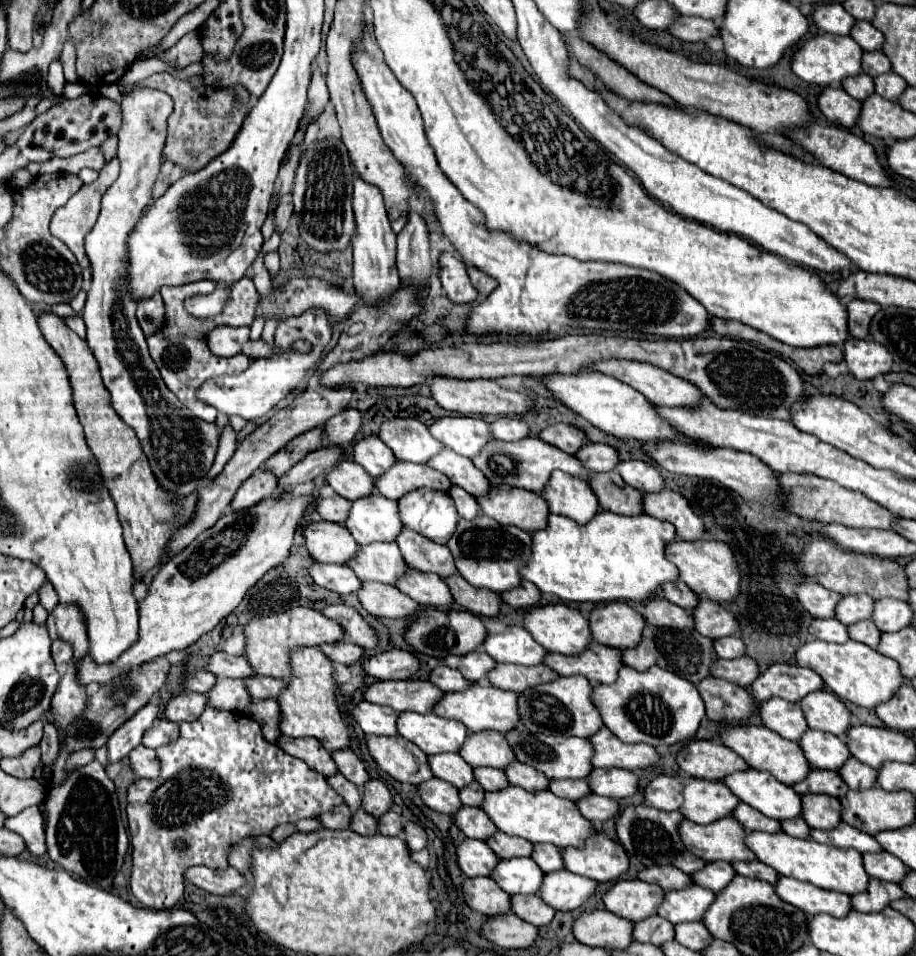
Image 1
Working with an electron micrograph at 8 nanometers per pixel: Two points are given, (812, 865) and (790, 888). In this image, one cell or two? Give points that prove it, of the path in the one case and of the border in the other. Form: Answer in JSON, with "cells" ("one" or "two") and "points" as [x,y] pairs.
{"cells":"two","points":[[780,876],[797,878],[798,881],[808,882],[813,884],[813,886],[818,886],[825,890],[834,890],[850,897]]}

